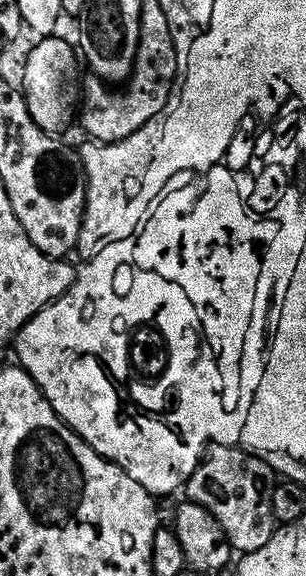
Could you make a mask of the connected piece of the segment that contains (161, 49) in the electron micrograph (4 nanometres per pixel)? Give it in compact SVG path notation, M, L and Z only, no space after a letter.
M145 30L141 46L138 50L138 58L134 61L134 71L125 82L126 90L117 93L117 88L108 87L107 82L102 79L95 80L94 90L85 94L84 108L80 113L80 125L86 128L86 133L94 143L102 145L115 145L132 136L140 127L144 127L170 101L174 86L179 76L178 57L170 51L169 42L158 41L154 30Z

